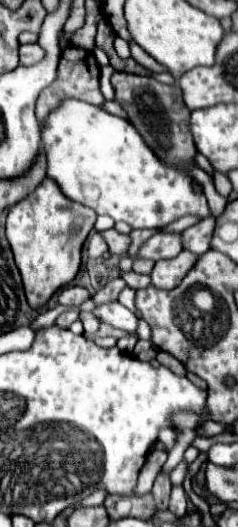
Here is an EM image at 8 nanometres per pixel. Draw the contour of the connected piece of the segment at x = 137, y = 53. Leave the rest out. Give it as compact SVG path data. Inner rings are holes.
M129 40L129 46L131 46L131 58L133 58L137 64L141 64L143 68L147 68L147 70L151 70L151 72L163 72L163 70L165 70L165 68L159 66L159 62L155 62L135 40Z

